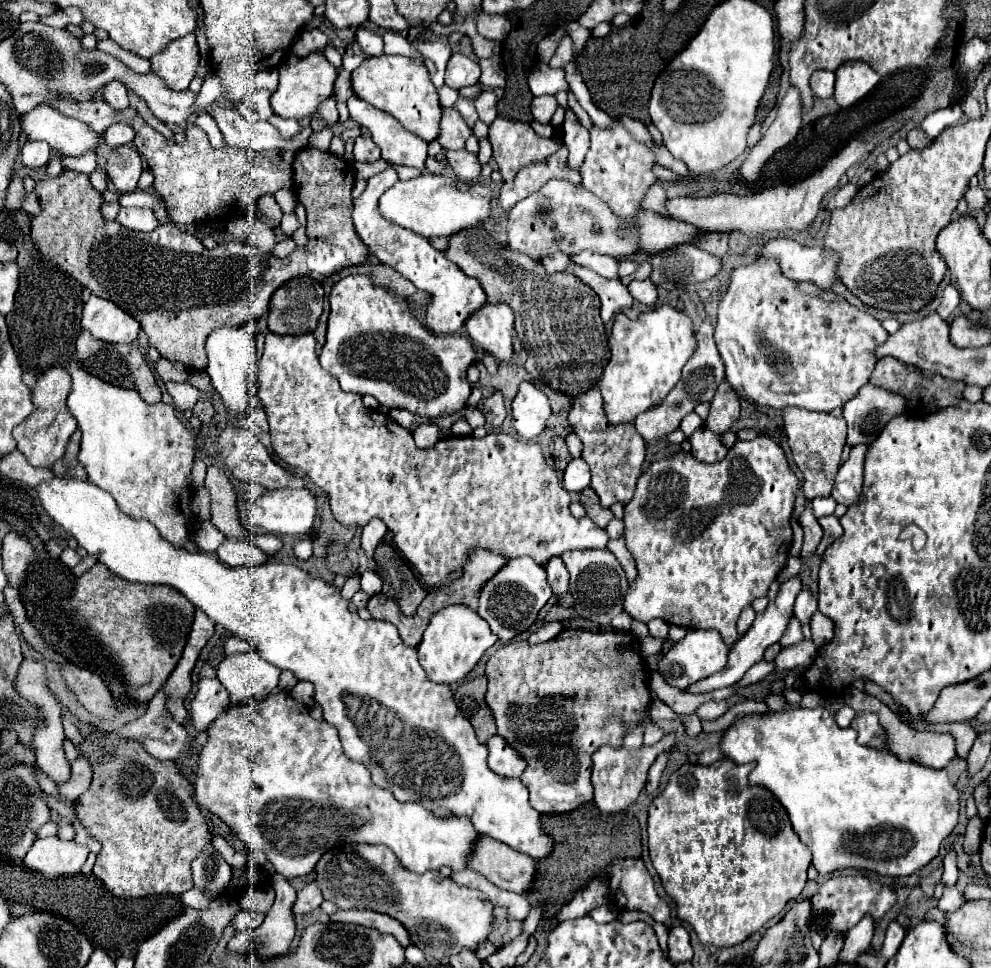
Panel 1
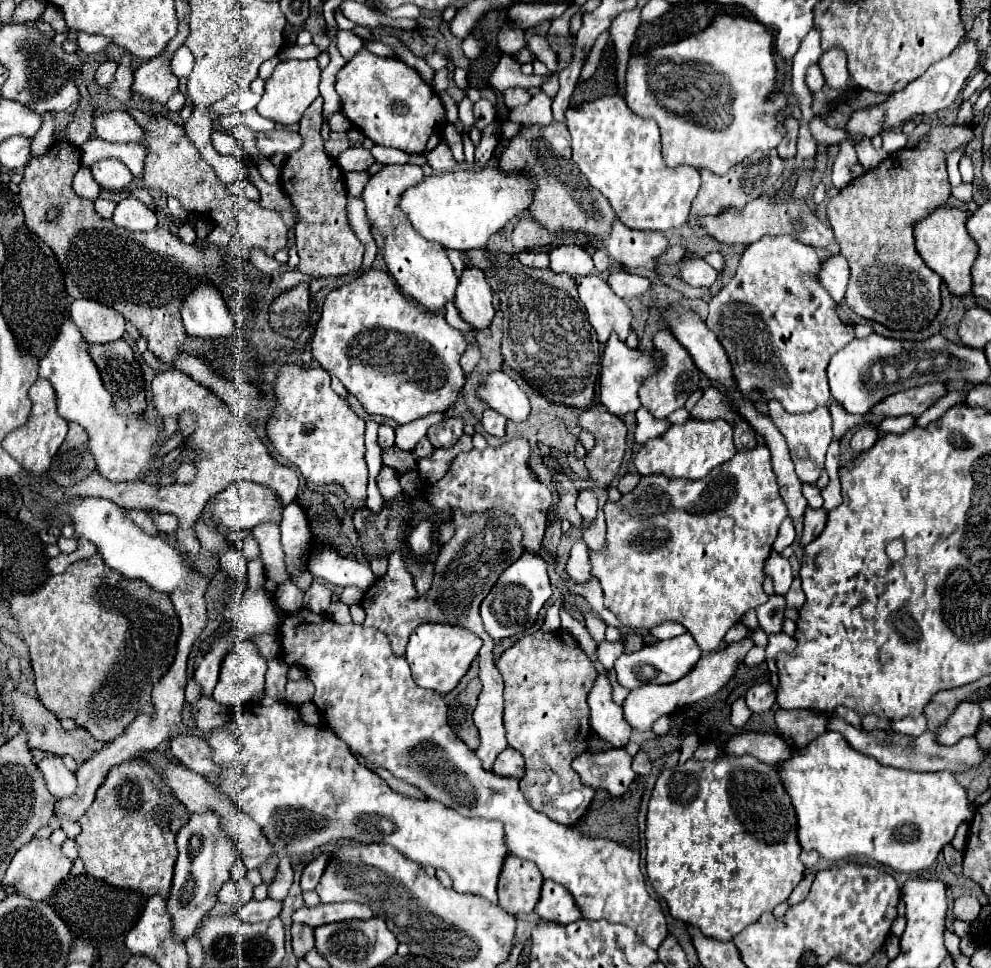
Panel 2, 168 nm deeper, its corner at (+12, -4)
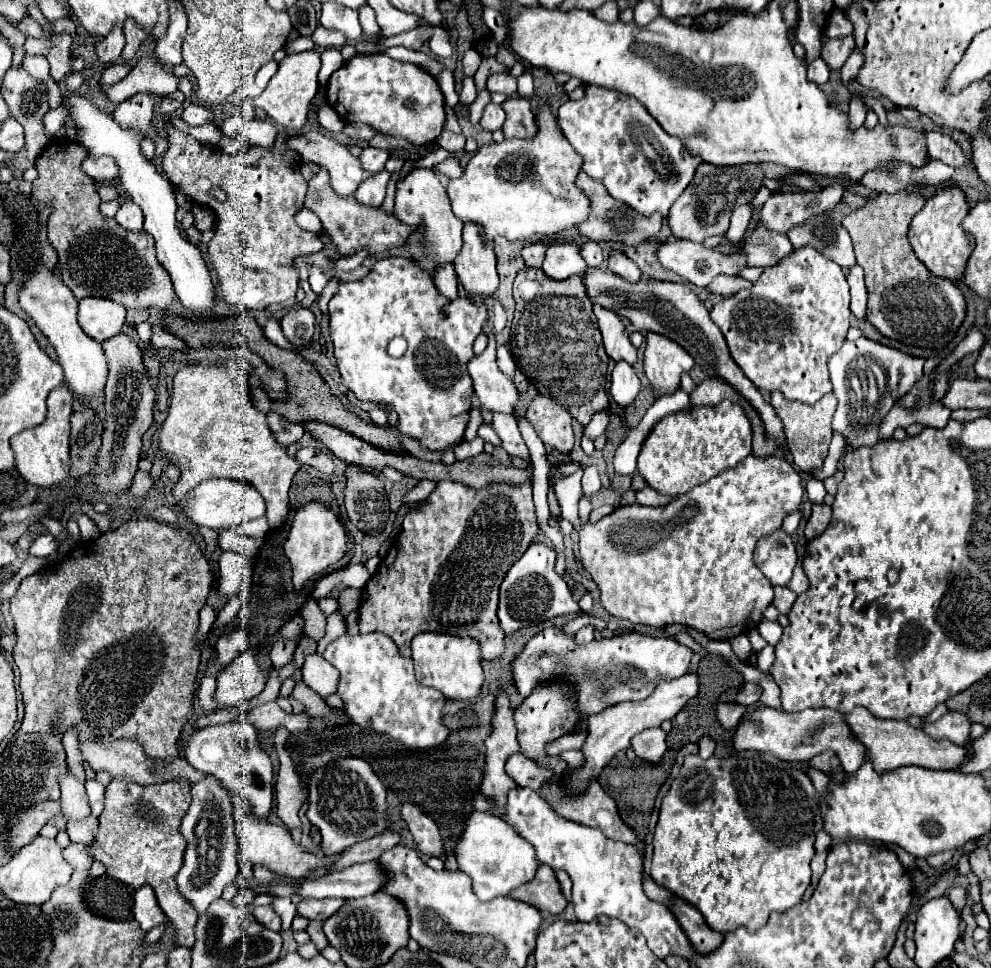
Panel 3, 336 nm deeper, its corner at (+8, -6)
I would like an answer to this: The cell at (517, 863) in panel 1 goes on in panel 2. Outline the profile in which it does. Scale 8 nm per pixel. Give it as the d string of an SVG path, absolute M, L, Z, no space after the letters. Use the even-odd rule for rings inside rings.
M508 856L498 882L498 900L506 912L532 912L540 900L544 876L530 860Z

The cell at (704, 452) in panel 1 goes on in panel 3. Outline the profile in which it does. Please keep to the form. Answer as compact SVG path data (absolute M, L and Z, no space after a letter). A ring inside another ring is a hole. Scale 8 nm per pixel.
M720 402L714 408L690 406L654 426L642 444L638 470L650 488L660 494L680 496L744 460L750 454L750 442L750 422L736 402Z

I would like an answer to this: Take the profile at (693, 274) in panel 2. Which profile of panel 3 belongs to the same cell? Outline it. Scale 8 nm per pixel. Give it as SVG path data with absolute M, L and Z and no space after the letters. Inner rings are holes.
M718 274L714 278L714 282L710 282L706 286L706 290L712 292L712 294L718 294L718 296L724 296L726 298L726 296L736 294L742 288L748 288L748 286L752 286L752 282L746 282L740 276L724 276L724 274Z

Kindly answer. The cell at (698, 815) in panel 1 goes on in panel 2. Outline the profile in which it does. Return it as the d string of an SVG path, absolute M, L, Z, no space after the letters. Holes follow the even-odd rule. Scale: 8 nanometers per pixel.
M750 754L744 756L718 756L714 762L708 760L688 760L684 764L678 764L674 768L664 768L650 804L648 804L648 820L646 820L646 872L648 872L648 882L660 894L670 908L670 914L684 924L698 926L704 936L716 938L716 940L732 940L738 932L742 932L748 924L756 922L764 912L772 912L780 902L784 902L792 890L798 886L798 882L804 876L804 864L800 862L800 842L796 840L796 810L792 808L792 800L788 800L788 792L784 792L784 784L780 784L780 774L776 772L776 766L768 766L760 760L756 760Z

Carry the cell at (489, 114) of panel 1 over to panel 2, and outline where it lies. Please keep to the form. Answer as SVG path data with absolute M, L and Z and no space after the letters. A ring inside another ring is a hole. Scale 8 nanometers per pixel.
M480 100L474 104L474 118L476 118L476 128L484 130L494 118L496 118L496 110L494 104L488 100Z

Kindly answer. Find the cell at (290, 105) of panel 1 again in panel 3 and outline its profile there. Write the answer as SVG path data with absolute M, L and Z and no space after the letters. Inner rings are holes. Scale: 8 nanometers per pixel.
M314 50L284 56L284 60L278 64L278 72L272 76L266 90L254 100L254 106L262 108L280 126L300 130L306 124L308 106L318 94L318 70L320 70L320 54Z

